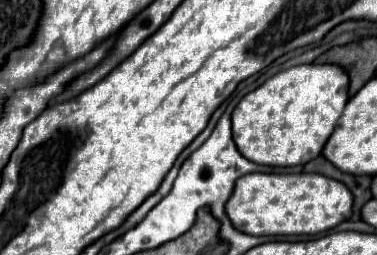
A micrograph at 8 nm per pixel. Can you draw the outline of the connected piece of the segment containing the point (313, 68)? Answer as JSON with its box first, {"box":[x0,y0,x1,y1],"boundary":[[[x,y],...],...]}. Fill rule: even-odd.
{"box":[232,63,350,167],"boundary":[[[306,63],[276,73],[248,93],[232,113],[238,151],[246,159],[270,167],[294,167],[316,159],[348,103],[348,83],[350,77],[344,69],[330,63]]]}

